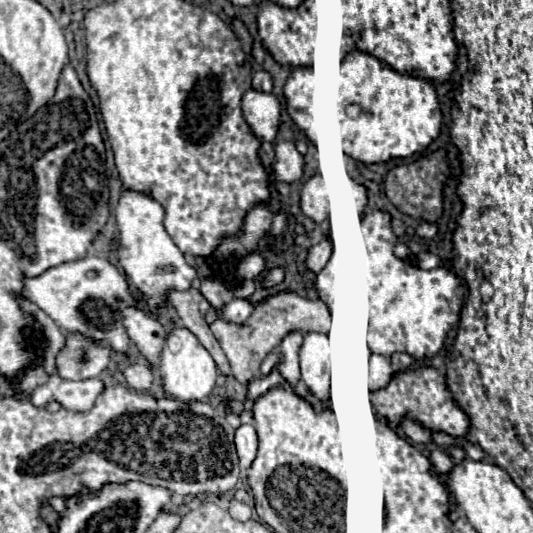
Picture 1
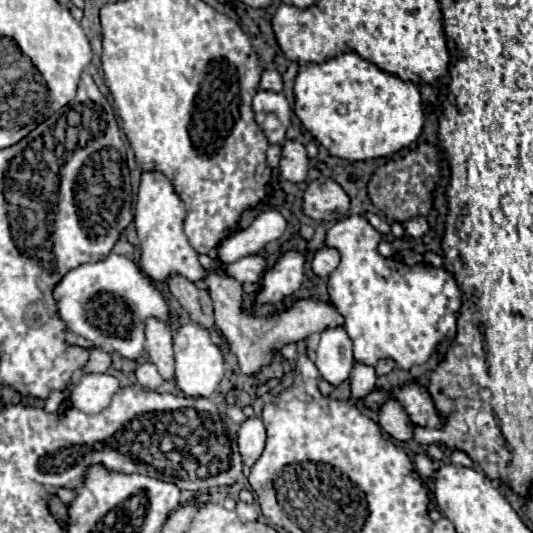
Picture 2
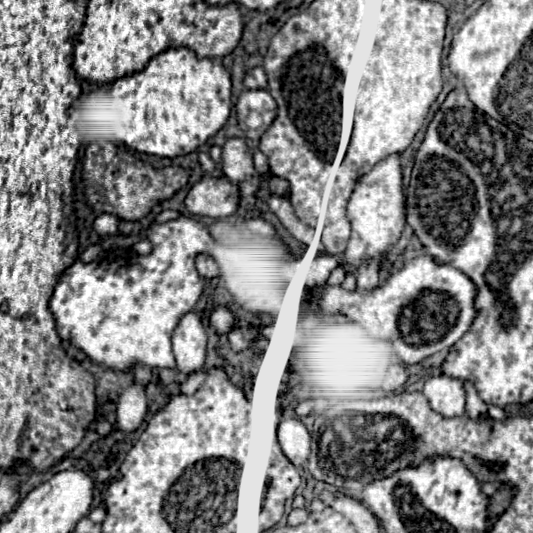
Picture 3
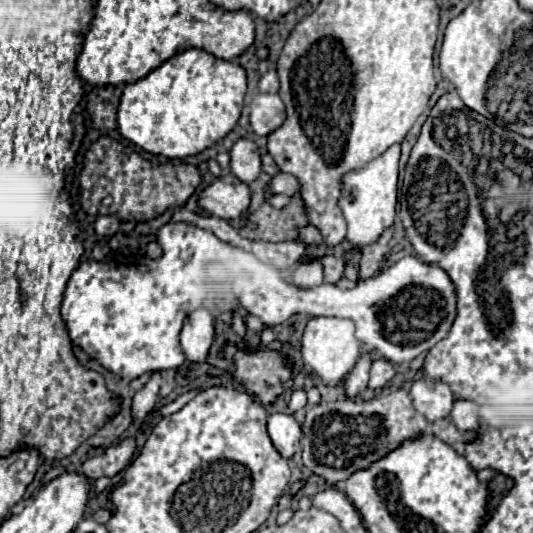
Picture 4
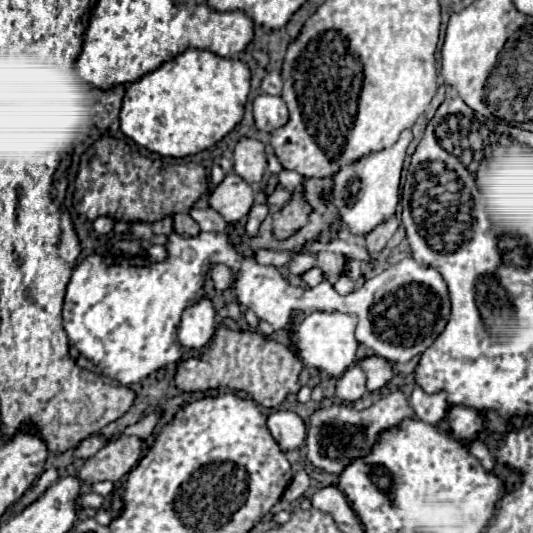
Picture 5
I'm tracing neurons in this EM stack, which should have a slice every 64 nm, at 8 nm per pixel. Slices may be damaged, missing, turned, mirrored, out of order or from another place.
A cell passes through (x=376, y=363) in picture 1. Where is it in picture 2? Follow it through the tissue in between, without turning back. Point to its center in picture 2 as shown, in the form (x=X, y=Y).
(x=320, y=453)

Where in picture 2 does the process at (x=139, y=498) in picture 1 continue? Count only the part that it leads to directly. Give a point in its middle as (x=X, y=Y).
(x=111, y=526)

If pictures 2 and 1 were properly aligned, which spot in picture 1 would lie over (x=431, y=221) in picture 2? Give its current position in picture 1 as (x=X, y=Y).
(x=449, y=221)

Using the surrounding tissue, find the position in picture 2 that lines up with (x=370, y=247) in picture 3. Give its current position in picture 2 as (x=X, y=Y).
(x=167, y=246)

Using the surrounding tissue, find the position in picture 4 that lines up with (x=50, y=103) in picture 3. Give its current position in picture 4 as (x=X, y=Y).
(x=54, y=104)

